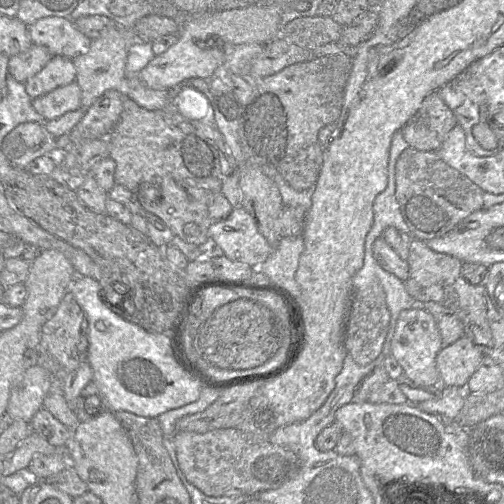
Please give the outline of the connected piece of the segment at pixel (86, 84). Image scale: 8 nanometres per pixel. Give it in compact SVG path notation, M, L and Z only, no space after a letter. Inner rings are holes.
M116 26L108 29L98 38L92 39L87 53L73 59L76 68L76 82L81 89L81 107L87 109L108 89L123 87L127 78L126 62L129 47L138 41L132 29Z

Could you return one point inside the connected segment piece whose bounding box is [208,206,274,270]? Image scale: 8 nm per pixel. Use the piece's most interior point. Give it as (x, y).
(238, 236)

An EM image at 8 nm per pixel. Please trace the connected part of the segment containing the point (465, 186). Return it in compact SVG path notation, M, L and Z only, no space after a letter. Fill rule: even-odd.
M410 146L396 163L396 199L411 233L424 242L451 231L471 213L481 209L484 191L467 176L449 166L437 151L420 151Z

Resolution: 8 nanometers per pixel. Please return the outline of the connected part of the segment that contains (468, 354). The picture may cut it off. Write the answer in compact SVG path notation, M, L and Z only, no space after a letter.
M462 337L451 345L444 345L436 357L440 384L445 387L465 388L484 356L467 337Z

